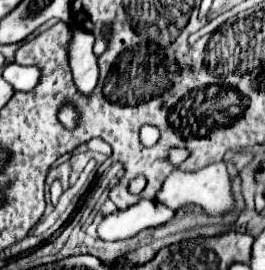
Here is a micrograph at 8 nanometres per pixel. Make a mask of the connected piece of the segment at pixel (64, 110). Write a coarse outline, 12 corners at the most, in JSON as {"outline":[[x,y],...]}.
{"outline":[[65,105],[59,111],[63,127],[75,129],[79,117],[73,105]]}

